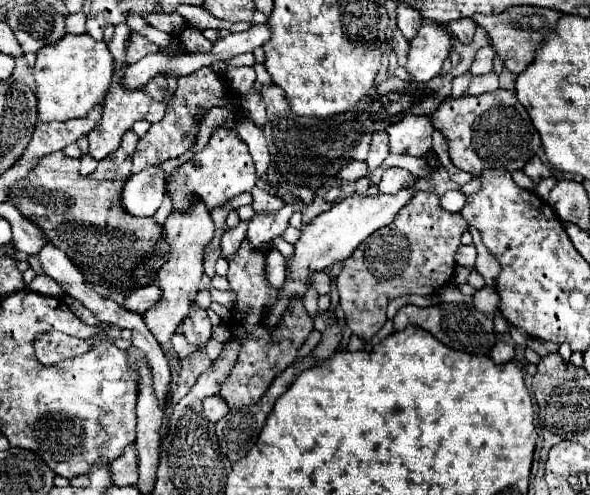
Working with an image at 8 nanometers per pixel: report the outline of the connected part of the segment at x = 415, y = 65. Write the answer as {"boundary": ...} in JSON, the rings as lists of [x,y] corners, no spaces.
{"boundary":[[[424,21],[408,47],[408,61],[404,69],[408,71],[410,81],[422,83],[440,75],[442,63],[448,59],[450,45],[452,33],[446,27]]]}

